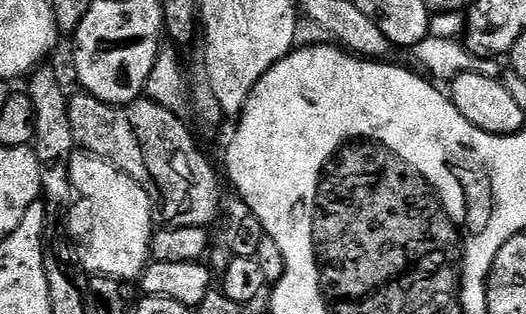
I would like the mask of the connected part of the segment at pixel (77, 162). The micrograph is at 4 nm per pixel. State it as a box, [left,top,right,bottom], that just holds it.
[70,150,154,282]

